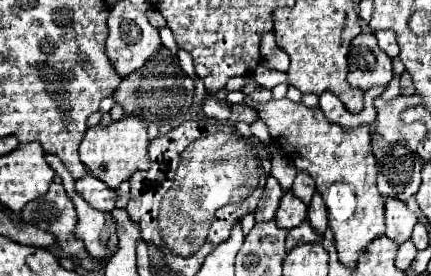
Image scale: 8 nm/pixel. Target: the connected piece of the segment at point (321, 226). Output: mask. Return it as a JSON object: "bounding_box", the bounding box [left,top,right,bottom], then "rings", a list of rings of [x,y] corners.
{"bounding_box":[307,193,327,237],"rings":[[[319,193],[313,195],[313,201],[311,201],[311,207],[309,207],[309,217],[307,217],[309,225],[315,229],[317,235],[325,237],[327,233],[327,209],[325,209],[325,203],[323,203],[323,197]]]}

